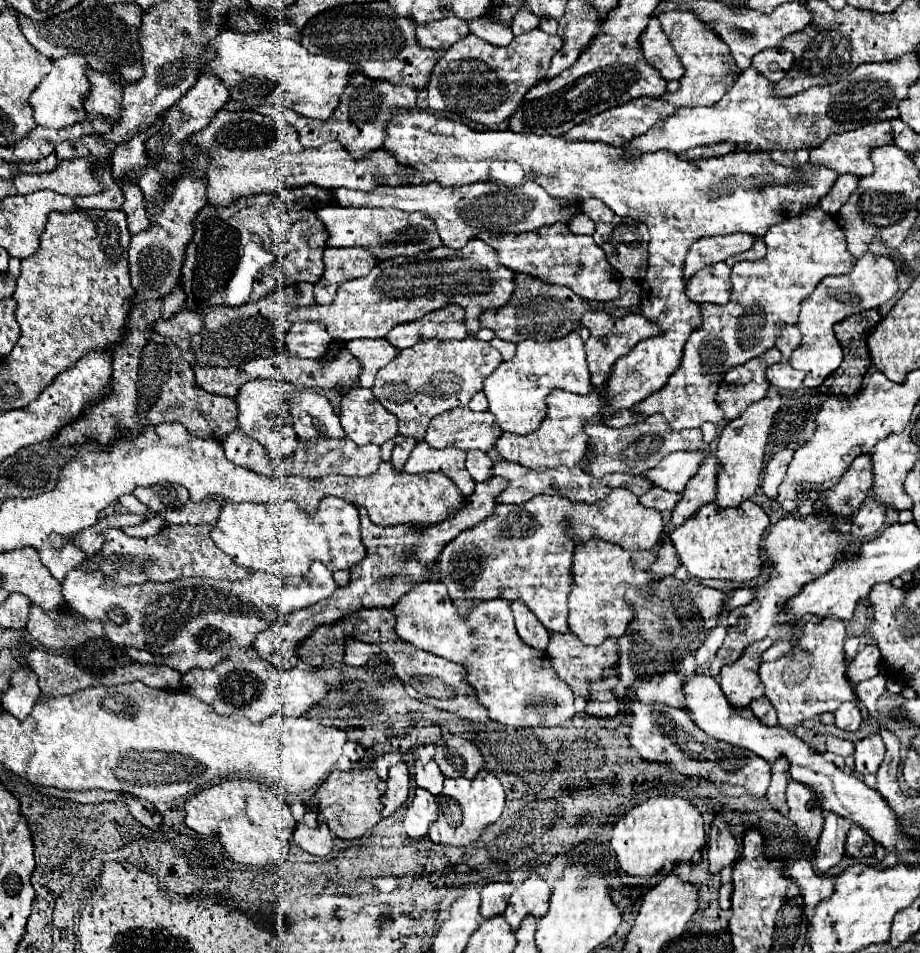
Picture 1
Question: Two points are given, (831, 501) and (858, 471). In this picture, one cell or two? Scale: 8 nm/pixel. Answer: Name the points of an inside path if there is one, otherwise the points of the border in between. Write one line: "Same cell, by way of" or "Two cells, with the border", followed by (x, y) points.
Same cell, by way of (847, 488)

